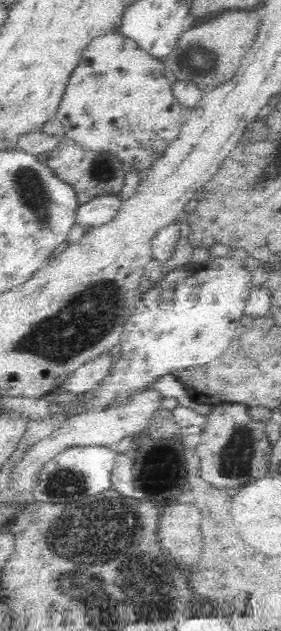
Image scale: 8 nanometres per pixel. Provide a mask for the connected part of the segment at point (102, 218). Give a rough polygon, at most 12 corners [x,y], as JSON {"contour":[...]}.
{"contour":[[120,191],[82,204],[77,225],[108,224],[117,214]]}

